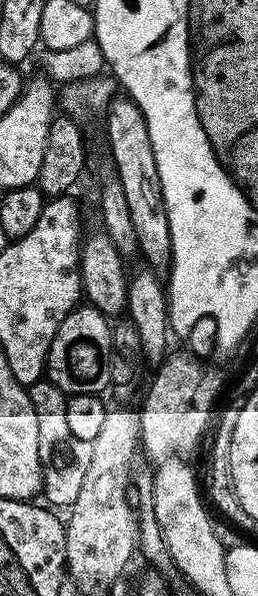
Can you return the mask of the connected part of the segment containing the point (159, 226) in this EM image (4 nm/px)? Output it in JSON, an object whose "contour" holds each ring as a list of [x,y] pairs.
{"contour":[[[121,95],[109,103],[104,110],[105,133],[109,136],[108,156],[117,165],[117,174],[123,187],[123,195],[127,195],[127,207],[131,210],[131,224],[135,226],[135,239],[140,256],[145,256],[150,266],[157,271],[168,270],[172,259],[171,223],[167,219],[167,207],[163,199],[163,183],[159,183],[159,167],[155,167],[155,151],[151,147],[151,135],[147,135],[147,119],[143,119],[143,111],[128,96]]]}

